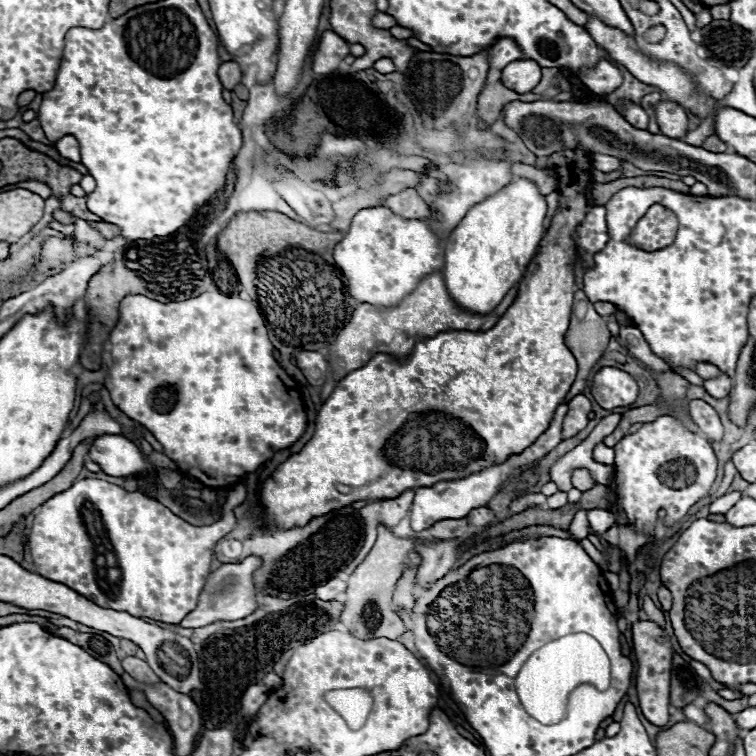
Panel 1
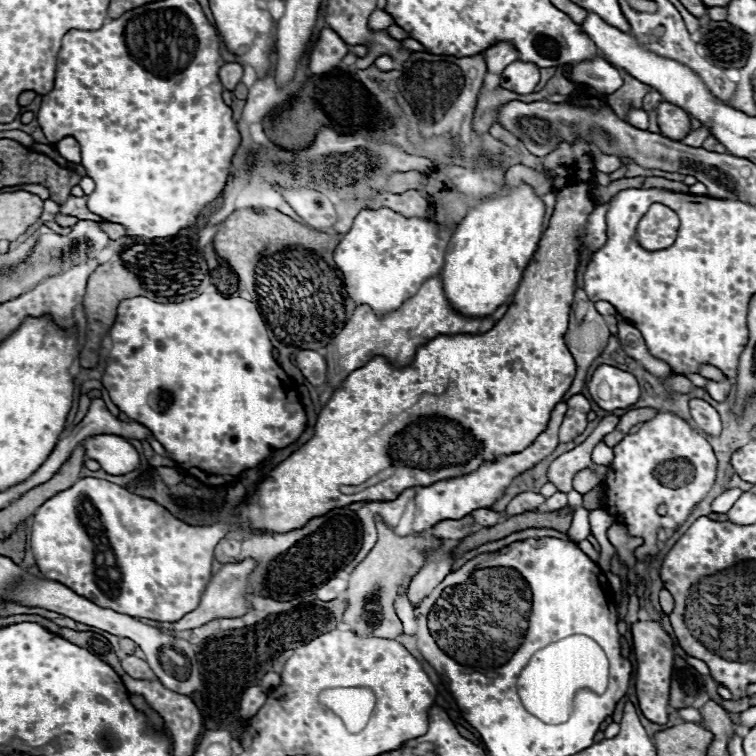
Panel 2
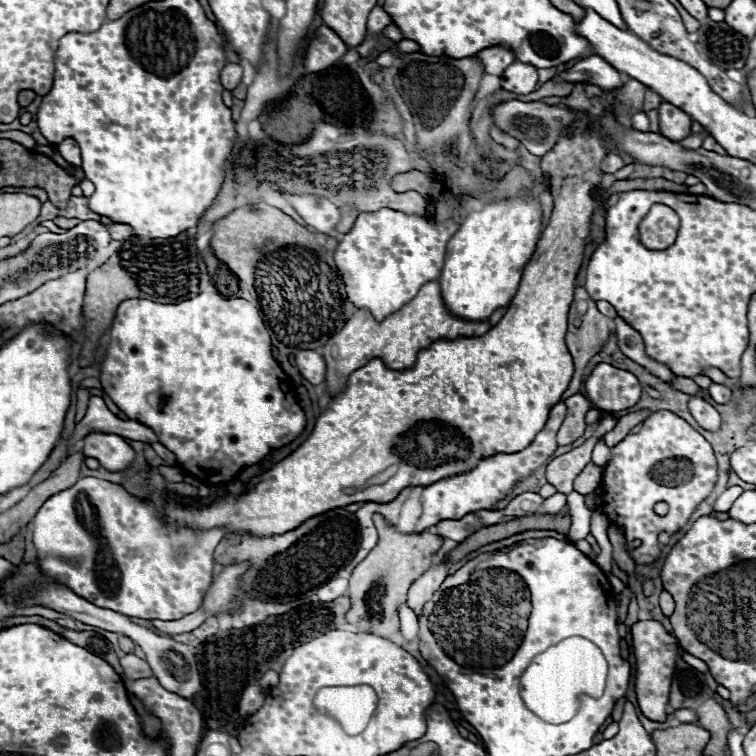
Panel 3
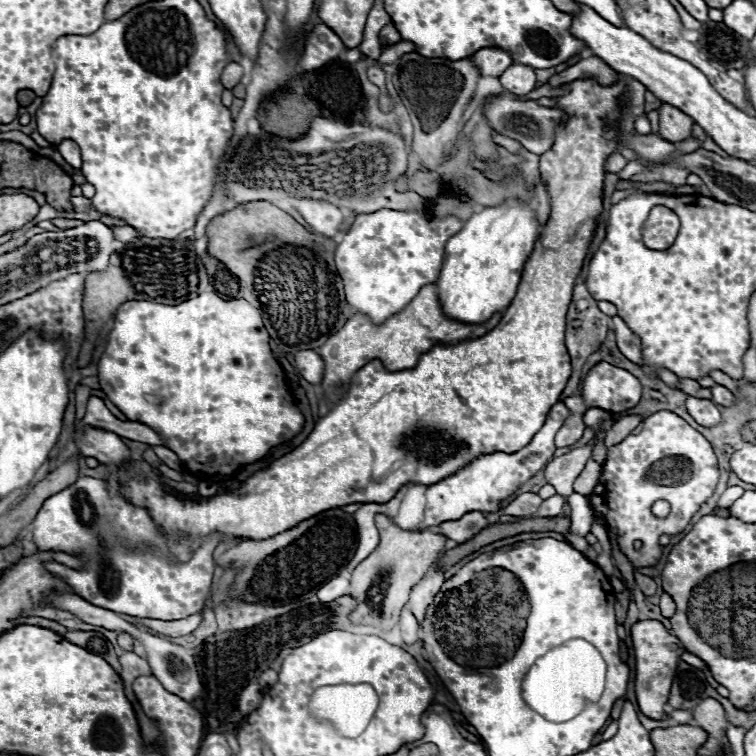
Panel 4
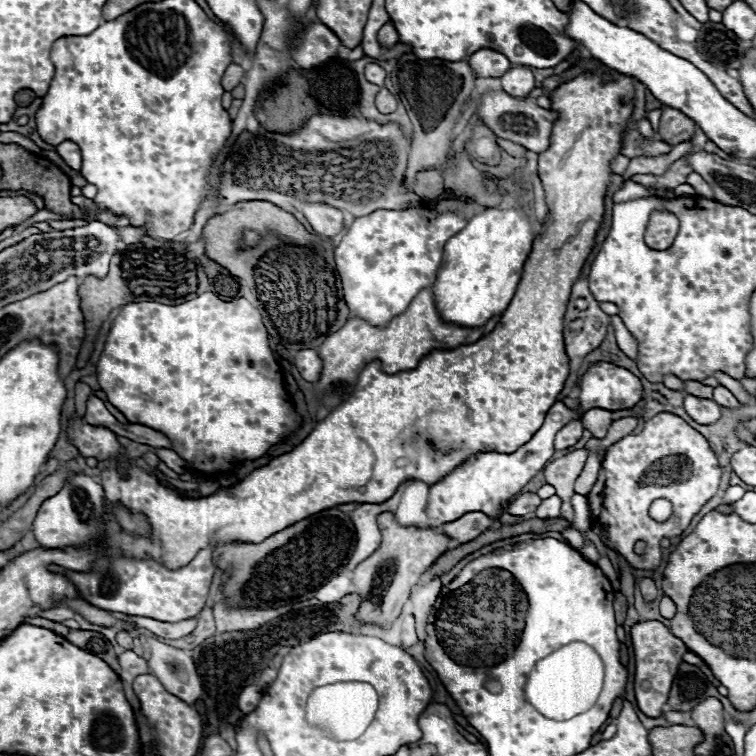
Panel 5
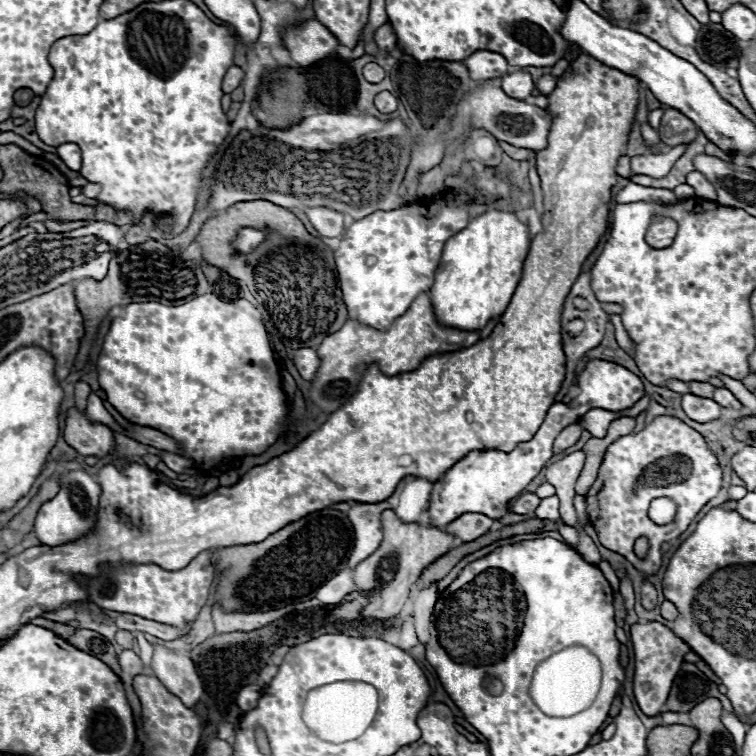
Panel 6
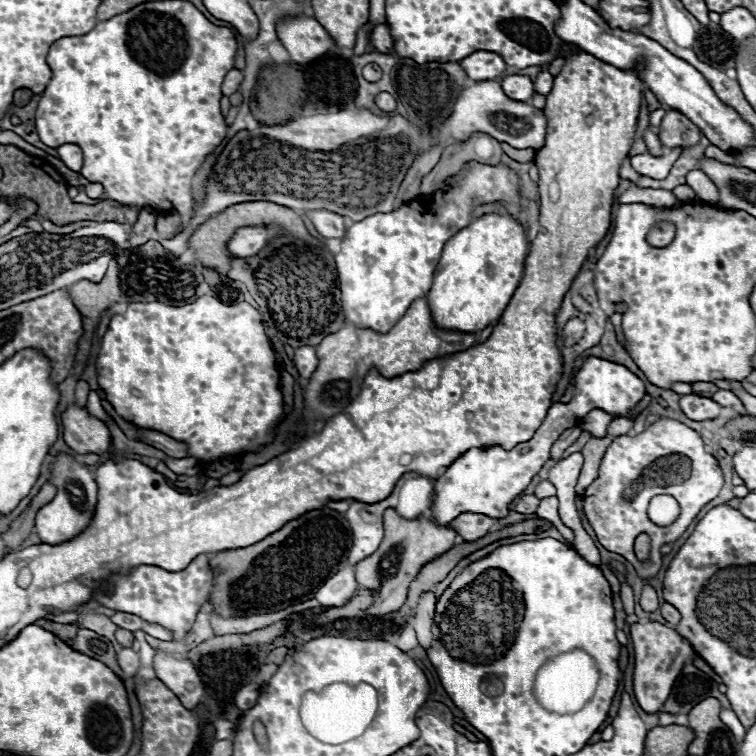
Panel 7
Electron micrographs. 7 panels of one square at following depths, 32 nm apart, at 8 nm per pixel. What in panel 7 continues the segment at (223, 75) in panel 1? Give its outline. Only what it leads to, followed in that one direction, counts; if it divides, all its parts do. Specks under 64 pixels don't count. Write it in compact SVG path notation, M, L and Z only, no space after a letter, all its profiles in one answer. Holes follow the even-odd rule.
M232 68L232 70L226 74L226 78L224 78L222 94L224 94L224 96L234 94L234 92L238 90L238 86L240 86L240 84L242 84L242 72L240 72L240 70L236 70L236 68Z

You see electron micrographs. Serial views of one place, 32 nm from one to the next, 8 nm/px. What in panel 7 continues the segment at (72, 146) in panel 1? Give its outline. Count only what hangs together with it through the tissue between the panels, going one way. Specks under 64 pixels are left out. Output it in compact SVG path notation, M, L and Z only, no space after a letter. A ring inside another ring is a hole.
M62 144L58 148L58 154L70 170L74 170L74 172L82 170L82 150L76 144Z

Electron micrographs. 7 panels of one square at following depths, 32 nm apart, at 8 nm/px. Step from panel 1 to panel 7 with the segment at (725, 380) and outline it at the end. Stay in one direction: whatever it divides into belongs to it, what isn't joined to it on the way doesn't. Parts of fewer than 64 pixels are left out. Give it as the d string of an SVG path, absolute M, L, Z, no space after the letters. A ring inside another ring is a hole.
M718 390L718 392L712 396L712 400L716 400L716 402L718 402L720 406L724 406L724 408L730 408L730 410L746 416L746 410L744 410L744 404L740 402L740 398L734 396L734 394L728 392L728 390Z

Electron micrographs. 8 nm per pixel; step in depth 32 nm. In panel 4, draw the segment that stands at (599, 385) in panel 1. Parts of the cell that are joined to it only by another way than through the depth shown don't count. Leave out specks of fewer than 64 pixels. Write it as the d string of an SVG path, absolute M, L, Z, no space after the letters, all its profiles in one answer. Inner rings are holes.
M598 362L582 380L582 400L586 408L622 412L640 402L642 386L634 374L608 362Z

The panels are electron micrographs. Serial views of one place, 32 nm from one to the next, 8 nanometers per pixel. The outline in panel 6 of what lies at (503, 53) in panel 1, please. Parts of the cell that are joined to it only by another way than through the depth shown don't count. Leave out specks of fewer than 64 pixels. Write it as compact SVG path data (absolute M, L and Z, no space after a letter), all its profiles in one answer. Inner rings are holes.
M478 50L466 60L462 60L468 68L468 74L472 80L488 80L488 78L500 78L508 70L508 62L498 52L490 50Z

